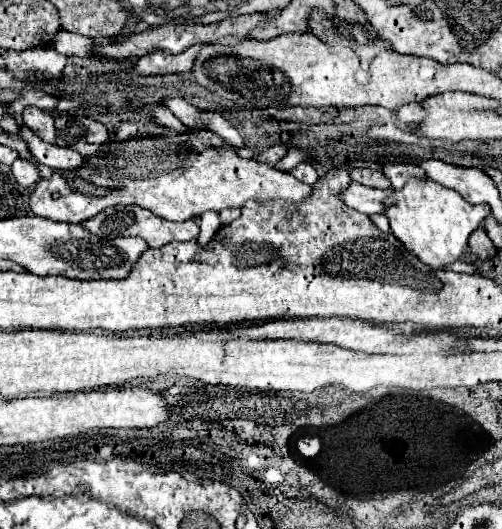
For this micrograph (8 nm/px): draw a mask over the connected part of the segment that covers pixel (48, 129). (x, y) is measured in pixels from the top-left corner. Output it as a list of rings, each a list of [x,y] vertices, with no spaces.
[[[28,106],[22,112],[22,122],[34,134],[38,134],[44,142],[54,142],[54,118],[48,112],[42,112],[34,106]]]

